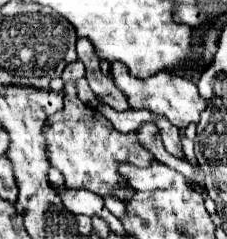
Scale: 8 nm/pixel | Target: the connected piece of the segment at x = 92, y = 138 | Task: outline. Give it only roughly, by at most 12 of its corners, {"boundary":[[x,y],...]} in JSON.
{"boundary":[[67,81],[47,117],[47,155],[65,185],[121,201],[119,167],[151,167],[137,133],[115,131]]}

